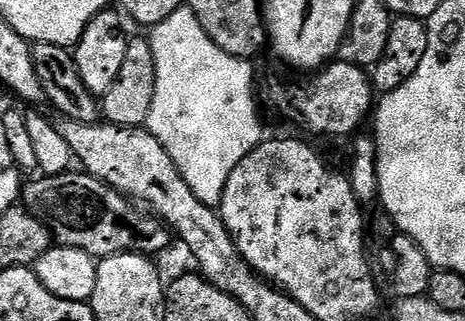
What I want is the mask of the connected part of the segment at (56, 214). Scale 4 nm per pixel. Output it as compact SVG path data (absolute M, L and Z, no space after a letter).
M68 173L65 175L48 175L35 177L31 184L21 191L21 203L33 217L40 219L51 230L52 240L61 247L85 249L96 261L110 255L123 252L140 252L148 257L155 257L158 251L165 250L173 243L170 228L158 215L148 213L140 204L130 200L126 195L105 185L100 179L94 179L86 173Z

